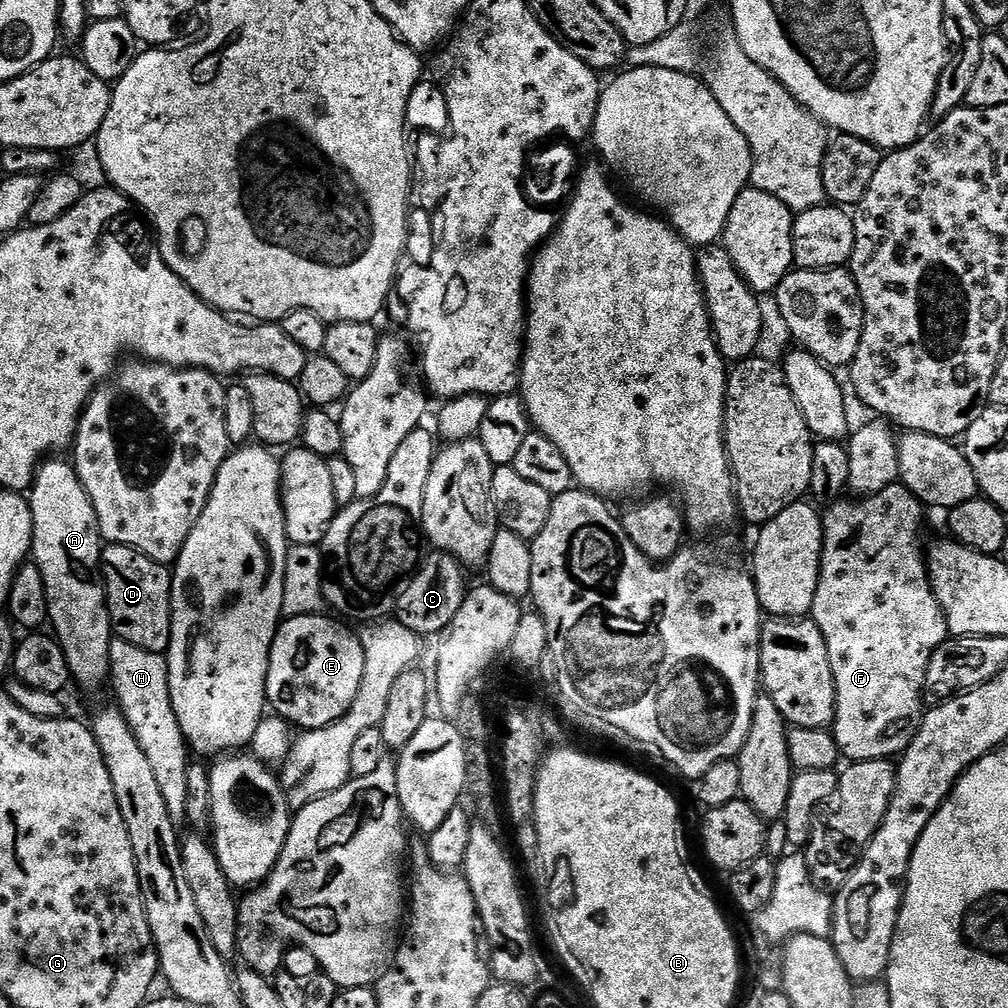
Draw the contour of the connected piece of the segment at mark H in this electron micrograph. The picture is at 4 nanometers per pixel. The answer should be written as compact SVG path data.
M116 638L110 646L110 688L116 691L115 703L134 730L138 746L146 750L150 766L154 766L158 790L166 802L172 821L183 825L187 818L187 769L190 763L188 740L176 721L174 706L170 702L170 678L167 655L142 650L130 642Z

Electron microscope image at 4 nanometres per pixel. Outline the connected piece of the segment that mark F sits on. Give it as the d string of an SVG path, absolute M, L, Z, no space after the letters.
M899 482L873 496L841 498L829 508L832 509L822 516L824 545L810 619L822 630L822 638L826 638L830 670L836 683L836 718L830 731L845 761L892 760L908 749L920 728L928 663L934 650L950 636L928 580L922 544L920 548L920 527L924 524L926 508Z

